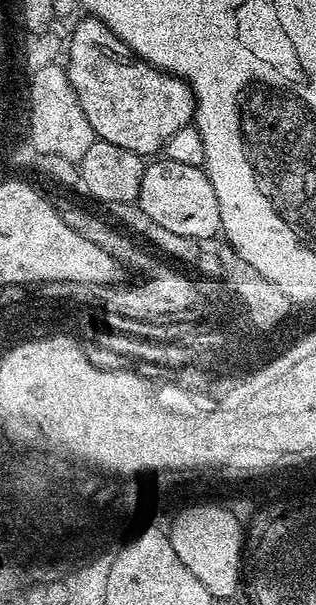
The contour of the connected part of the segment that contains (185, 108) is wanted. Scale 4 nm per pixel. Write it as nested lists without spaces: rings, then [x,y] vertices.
[[[82,18],[78,28],[67,38],[67,44],[69,81],[79,98],[79,106],[83,106],[83,114],[87,114],[87,122],[91,122],[96,139],[115,143],[124,150],[133,151],[135,155],[153,158],[164,149],[167,138],[171,138],[175,130],[187,126],[194,119],[193,91],[188,84],[178,76],[156,68],[154,64],[138,60],[131,49],[102,20]]]

